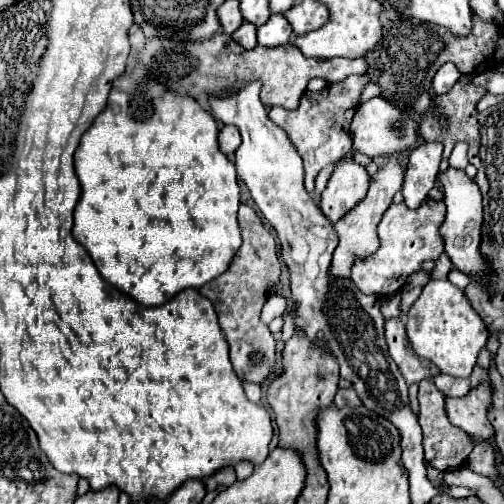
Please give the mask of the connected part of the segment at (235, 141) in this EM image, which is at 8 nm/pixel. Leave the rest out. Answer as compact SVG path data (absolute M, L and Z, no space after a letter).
M223 126L219 130L219 148L225 154L233 154L239 144L241 144L241 136L239 136L239 130L235 126Z

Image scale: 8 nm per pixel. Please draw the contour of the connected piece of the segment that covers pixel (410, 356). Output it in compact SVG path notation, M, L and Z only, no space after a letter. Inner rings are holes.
M391 318L385 322L385 338L389 346L389 354L399 366L399 372L405 376L407 384L419 384L421 380L429 380L439 374L439 370L425 358L417 356L409 344L405 322L399 318Z

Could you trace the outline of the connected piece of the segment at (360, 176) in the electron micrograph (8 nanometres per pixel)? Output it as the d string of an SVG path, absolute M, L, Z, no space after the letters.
M341 160L321 196L321 212L331 224L341 220L369 190L369 174L355 160Z

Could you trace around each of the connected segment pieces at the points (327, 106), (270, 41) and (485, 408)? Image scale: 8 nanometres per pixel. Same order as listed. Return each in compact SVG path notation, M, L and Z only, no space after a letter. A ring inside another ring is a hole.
M351 74L341 82L329 84L325 90L321 92L305 92L301 96L301 106L293 112L285 110L285 108L271 108L269 110L269 118L285 130L285 134L289 136L291 144L297 148L297 152L303 158L305 164L305 190L313 192L315 186L315 178L321 172L323 166L333 164L337 160L341 160L349 148L351 148L351 132L349 132L349 124L353 120L353 114L359 106L359 98L363 92L363 86L369 84L369 76L367 74Z
M273 14L261 28L257 28L257 42L265 48L285 46L289 44L293 36L293 30L289 22L285 22L283 14Z
M481 384L469 394L469 398L449 398L449 420L467 432L475 440L493 438L493 426L489 422L491 386Z

